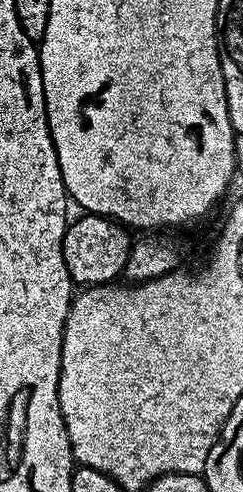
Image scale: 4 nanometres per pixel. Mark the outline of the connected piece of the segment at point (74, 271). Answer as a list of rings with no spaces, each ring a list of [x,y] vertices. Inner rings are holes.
[[[83,214],[80,217],[80,220],[72,219],[68,223],[63,235],[63,257],[72,285],[94,286],[118,281],[131,253],[132,233],[118,220],[110,220],[108,216]]]

